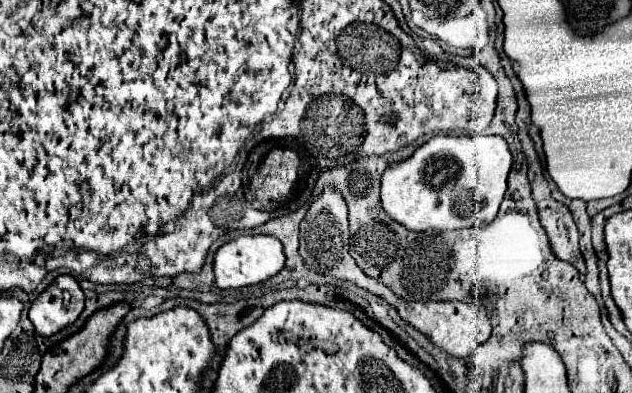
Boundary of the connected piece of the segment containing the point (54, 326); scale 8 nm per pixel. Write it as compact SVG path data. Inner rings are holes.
M59 276L29 308L29 318L35 324L37 332L43 336L53 336L63 330L67 324L75 322L83 312L85 296L73 276ZM63 292L71 294L69 306L63 306Z

